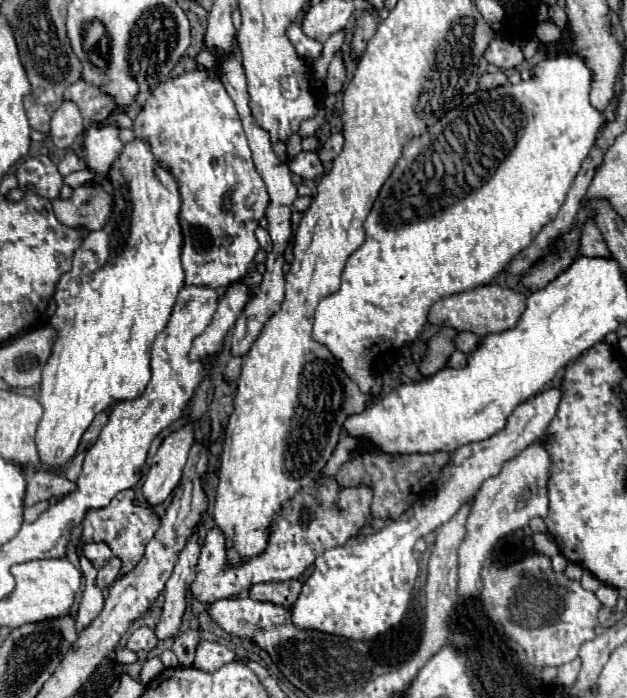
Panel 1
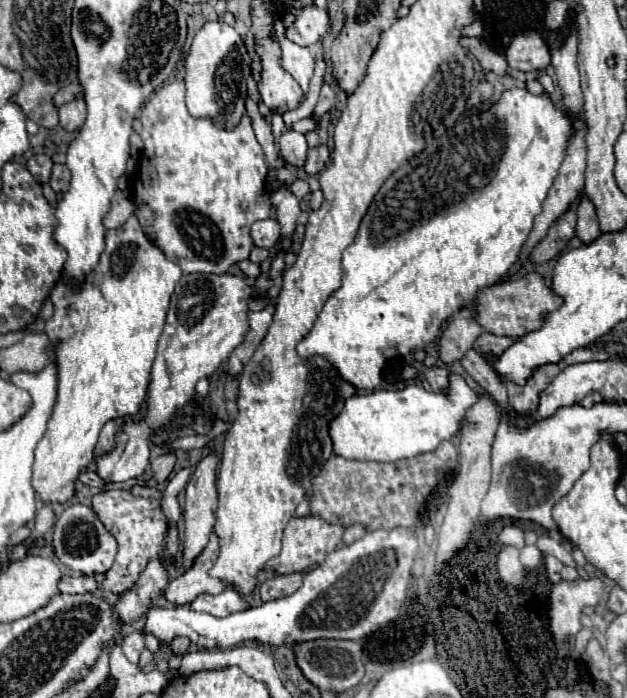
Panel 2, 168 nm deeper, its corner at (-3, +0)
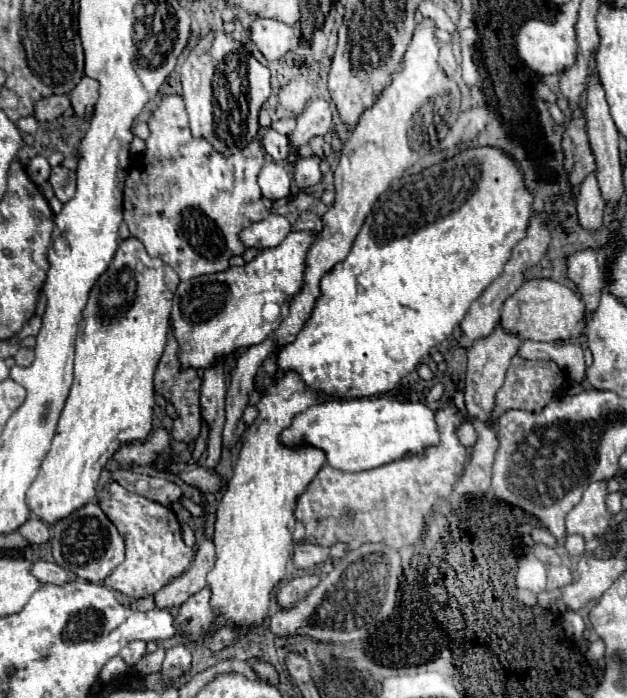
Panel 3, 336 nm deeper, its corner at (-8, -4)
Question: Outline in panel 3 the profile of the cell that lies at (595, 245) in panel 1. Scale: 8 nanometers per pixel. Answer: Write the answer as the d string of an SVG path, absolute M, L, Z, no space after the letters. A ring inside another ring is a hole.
M596 172L588 174L584 178L584 182L580 184L580 192L578 192L578 216L580 216L580 224L584 224L584 228L588 230L596 230L602 226L602 212L604 212L604 198L596 180Z

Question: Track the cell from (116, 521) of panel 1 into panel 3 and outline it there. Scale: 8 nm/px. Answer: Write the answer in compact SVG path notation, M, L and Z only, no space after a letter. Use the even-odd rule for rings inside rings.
M110 482L98 492L98 506L126 542L126 560L104 580L106 586L130 598L146 598L154 596L164 584L180 576L190 566L194 550L184 544L178 518L166 506L128 492L118 482Z

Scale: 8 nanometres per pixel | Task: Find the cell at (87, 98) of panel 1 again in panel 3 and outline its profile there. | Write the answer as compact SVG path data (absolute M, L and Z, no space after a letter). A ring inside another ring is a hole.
M48 96L48 98L42 98L34 104L34 118L38 122L44 122L44 120L56 120L58 116L64 114L64 110L70 108L70 98L68 96Z

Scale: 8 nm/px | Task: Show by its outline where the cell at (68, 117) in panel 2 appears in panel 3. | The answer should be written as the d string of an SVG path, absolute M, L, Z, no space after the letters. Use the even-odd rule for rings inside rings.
M84 76L78 82L78 86L70 92L70 102L78 116L92 116L96 100L98 100L98 82L88 76Z

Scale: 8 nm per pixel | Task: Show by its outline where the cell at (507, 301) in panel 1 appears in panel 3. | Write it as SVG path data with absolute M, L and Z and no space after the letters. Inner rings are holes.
M534 278L526 280L504 302L500 322L508 332L516 332L522 340L538 340L538 342L570 340L578 338L586 328L586 306L582 298L570 288L548 278Z

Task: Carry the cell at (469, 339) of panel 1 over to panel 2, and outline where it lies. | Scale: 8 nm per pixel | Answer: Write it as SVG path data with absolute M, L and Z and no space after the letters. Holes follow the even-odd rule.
M483 332L475 344L473 344L473 350L479 352L481 356L499 356L505 348L509 348L513 344L511 338L505 338L505 336L495 336L495 334L489 334L489 332Z

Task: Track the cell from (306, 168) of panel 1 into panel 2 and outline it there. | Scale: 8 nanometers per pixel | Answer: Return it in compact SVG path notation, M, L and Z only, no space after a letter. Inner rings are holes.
M287 130L285 134L279 136L279 148L281 148L281 156L287 164L295 166L295 168L303 168L305 160L307 160L307 140L303 134L295 132L295 130Z

